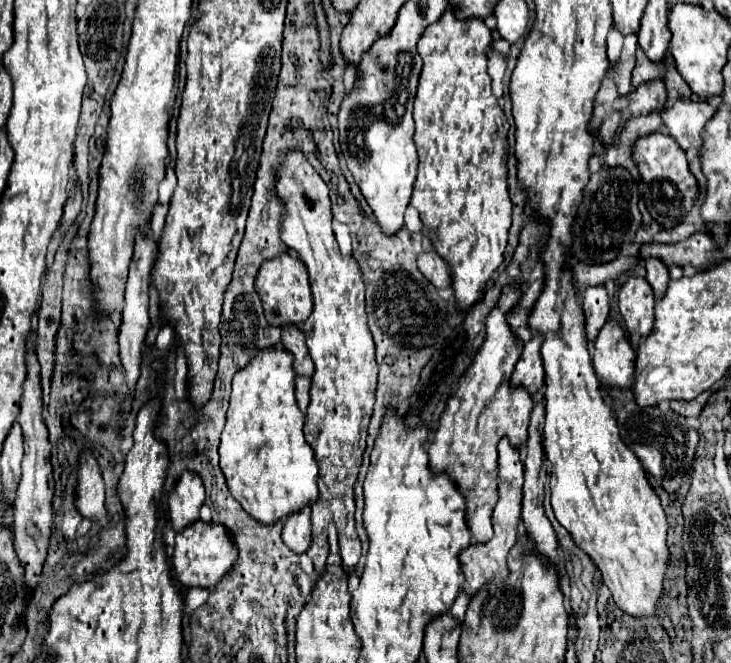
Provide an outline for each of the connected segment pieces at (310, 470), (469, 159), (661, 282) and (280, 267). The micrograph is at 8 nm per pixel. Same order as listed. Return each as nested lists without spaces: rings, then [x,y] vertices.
[[[265,348],[233,376],[227,424],[219,444],[227,488],[257,522],[273,526],[287,518],[283,524],[283,542],[293,554],[305,554],[309,550],[311,508],[305,506],[311,506],[319,496],[317,462],[313,448],[303,438],[303,422],[305,414],[297,408],[293,356],[289,352]]]
[[[447,8],[439,22],[425,28],[417,42],[417,52],[423,60],[419,76],[413,120],[419,154],[419,172],[411,206],[417,208],[423,226],[429,230],[435,252],[449,264],[451,286],[455,292],[457,308],[469,310],[483,298],[483,288],[493,272],[503,264],[507,246],[507,230],[511,226],[511,200],[507,192],[507,132],[509,122],[491,92],[491,78],[487,74],[485,50],[491,44],[491,30],[479,20],[471,18],[461,22],[453,10]]]
[[[649,258],[649,260],[645,260],[645,268],[647,268],[647,276],[645,278],[649,280],[651,288],[655,290],[657,296],[663,296],[665,290],[667,290],[667,284],[669,284],[667,266],[661,260]]]
[[[281,254],[273,260],[265,260],[257,272],[257,292],[263,304],[265,318],[271,326],[285,326],[285,324],[301,324],[309,318],[313,310],[313,300],[311,300],[311,286],[309,286],[309,276],[305,264],[293,256],[293,254]]]

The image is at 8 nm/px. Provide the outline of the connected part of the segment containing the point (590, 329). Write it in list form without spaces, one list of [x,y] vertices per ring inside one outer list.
[[[593,286],[583,292],[583,310],[585,310],[585,320],[587,320],[585,324],[587,338],[595,340],[601,326],[609,318],[609,296],[607,296],[605,286]]]

